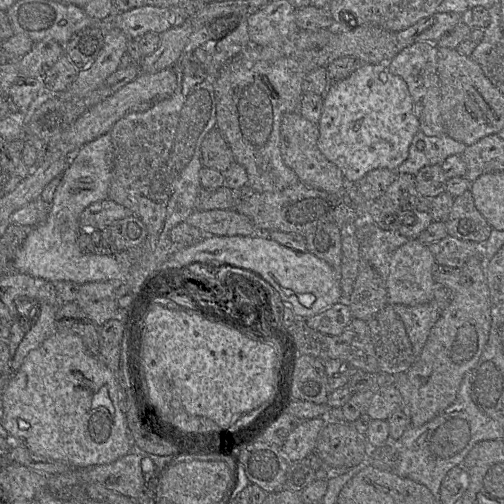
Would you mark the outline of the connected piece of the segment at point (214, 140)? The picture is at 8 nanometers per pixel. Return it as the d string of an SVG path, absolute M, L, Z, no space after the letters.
M216 128L211 129L201 145L203 167L225 172L233 163L234 157L226 140Z

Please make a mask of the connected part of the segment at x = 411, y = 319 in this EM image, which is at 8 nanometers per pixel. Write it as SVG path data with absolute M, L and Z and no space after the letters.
M438 286L433 299L427 303L414 306L393 305L394 311L405 326L416 358L421 354L431 328L449 304L451 296L452 291L450 289Z

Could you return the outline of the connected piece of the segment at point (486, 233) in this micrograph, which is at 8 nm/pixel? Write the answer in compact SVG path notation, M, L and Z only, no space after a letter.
M470 190L454 198L445 225L448 236L480 244L489 238L493 229L476 208Z

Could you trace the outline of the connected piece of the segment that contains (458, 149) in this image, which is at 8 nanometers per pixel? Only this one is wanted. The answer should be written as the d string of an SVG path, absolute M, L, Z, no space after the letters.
M419 130L410 143L407 159L395 171L415 176L425 166L442 165L449 156L462 155L466 147L446 133L426 136Z

